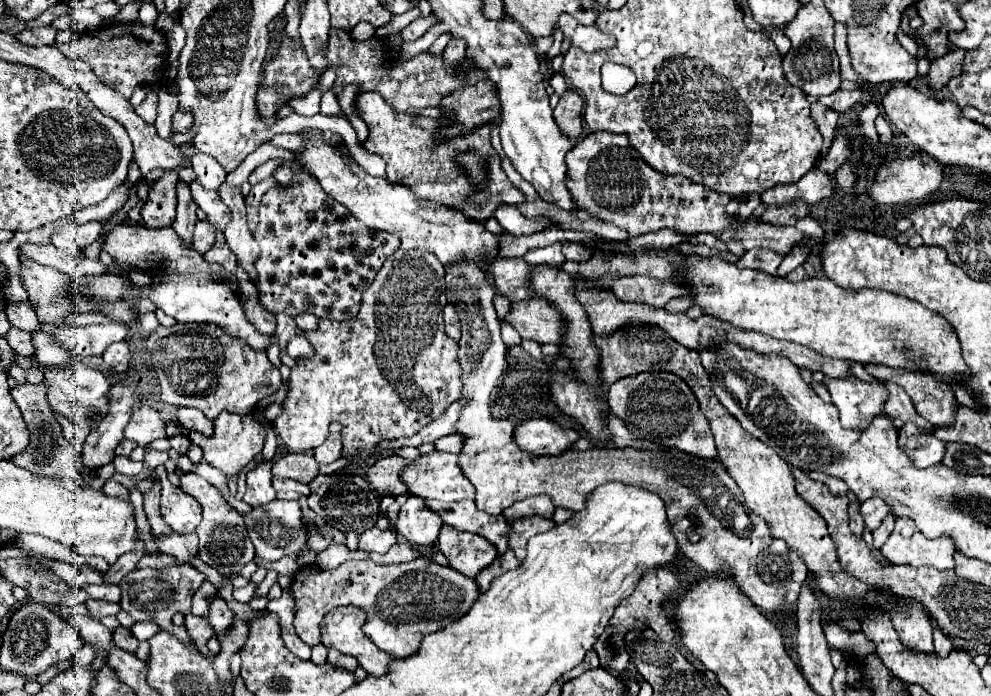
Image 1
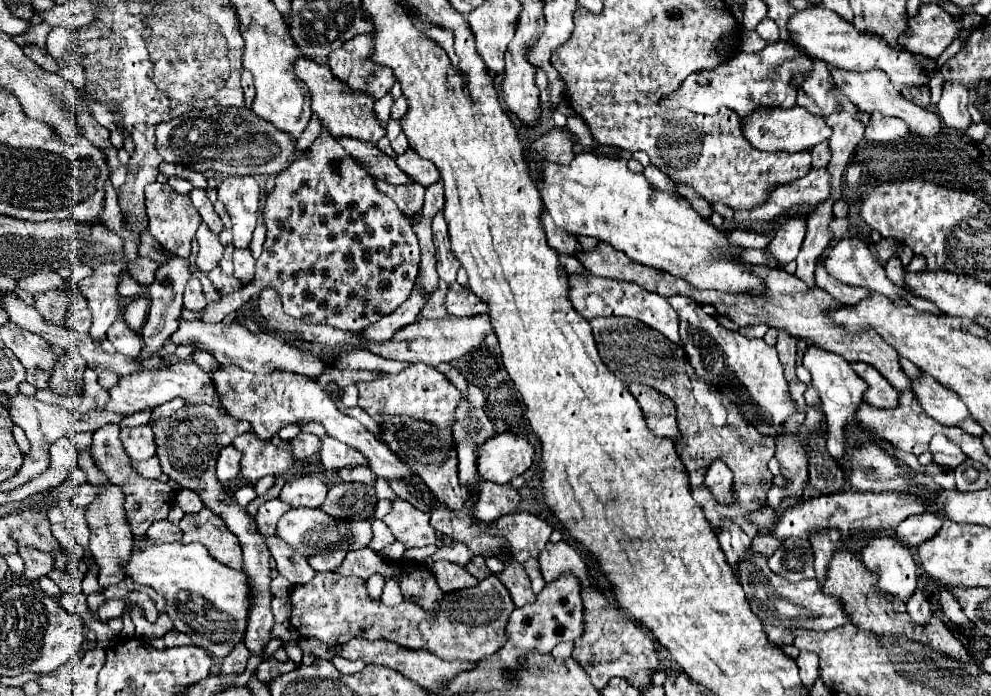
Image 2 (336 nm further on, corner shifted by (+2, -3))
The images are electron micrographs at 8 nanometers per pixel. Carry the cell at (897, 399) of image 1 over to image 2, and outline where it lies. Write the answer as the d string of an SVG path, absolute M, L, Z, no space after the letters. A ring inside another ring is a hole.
M853 363L853 369L859 377L863 377L869 385L865 397L865 403L877 407L877 409L893 409L897 407L897 391L883 379L883 375L865 363Z

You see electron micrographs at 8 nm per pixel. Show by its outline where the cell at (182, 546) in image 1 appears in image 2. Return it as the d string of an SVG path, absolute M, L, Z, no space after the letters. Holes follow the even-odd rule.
M133 537L133 549L129 559L123 563L123 573L127 579L153 587L165 599L165 611L171 617L177 631L191 635L193 645L203 647L215 659L227 657L227 653L243 639L245 619L249 609L249 587L245 583L245 573L235 571L219 561L215 561L205 545L201 543L149 543L147 537Z

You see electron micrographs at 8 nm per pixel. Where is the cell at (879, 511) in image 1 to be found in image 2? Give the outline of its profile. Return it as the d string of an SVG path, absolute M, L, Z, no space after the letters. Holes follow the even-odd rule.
M933 513L911 515L909 519L903 519L895 527L895 539L899 539L901 543L907 543L907 547L915 547L917 543L931 539L941 529L941 525L943 521L937 519Z

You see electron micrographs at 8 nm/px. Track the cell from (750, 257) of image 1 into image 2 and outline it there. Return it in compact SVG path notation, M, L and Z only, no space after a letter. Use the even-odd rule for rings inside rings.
M793 217L781 225L781 229L775 233L775 237L765 247L765 253L773 257L779 265L795 261L801 249L803 237L805 237L805 219Z

